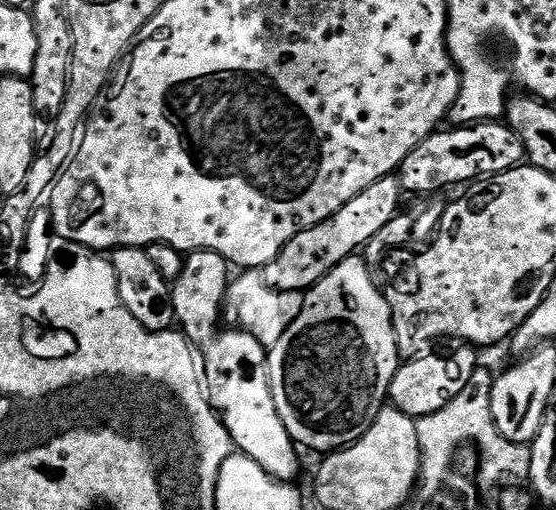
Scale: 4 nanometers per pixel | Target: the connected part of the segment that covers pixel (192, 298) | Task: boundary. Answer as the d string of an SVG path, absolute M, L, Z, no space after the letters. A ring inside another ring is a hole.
M192 252L184 259L180 276L170 285L170 303L175 312L178 327L192 345L207 344L201 348L201 372L205 377L205 391L211 402L211 407L223 418L223 425L229 430L232 445L240 453L248 456L261 466L275 480L294 481L299 472L300 449L292 440L289 430L285 430L285 422L281 422L281 414L277 414L277 406L273 402L271 383L267 377L268 349L253 334L246 330L235 332L215 331L219 328L219 311L222 313L227 299L227 285L229 283L229 265L221 254L216 252Z

